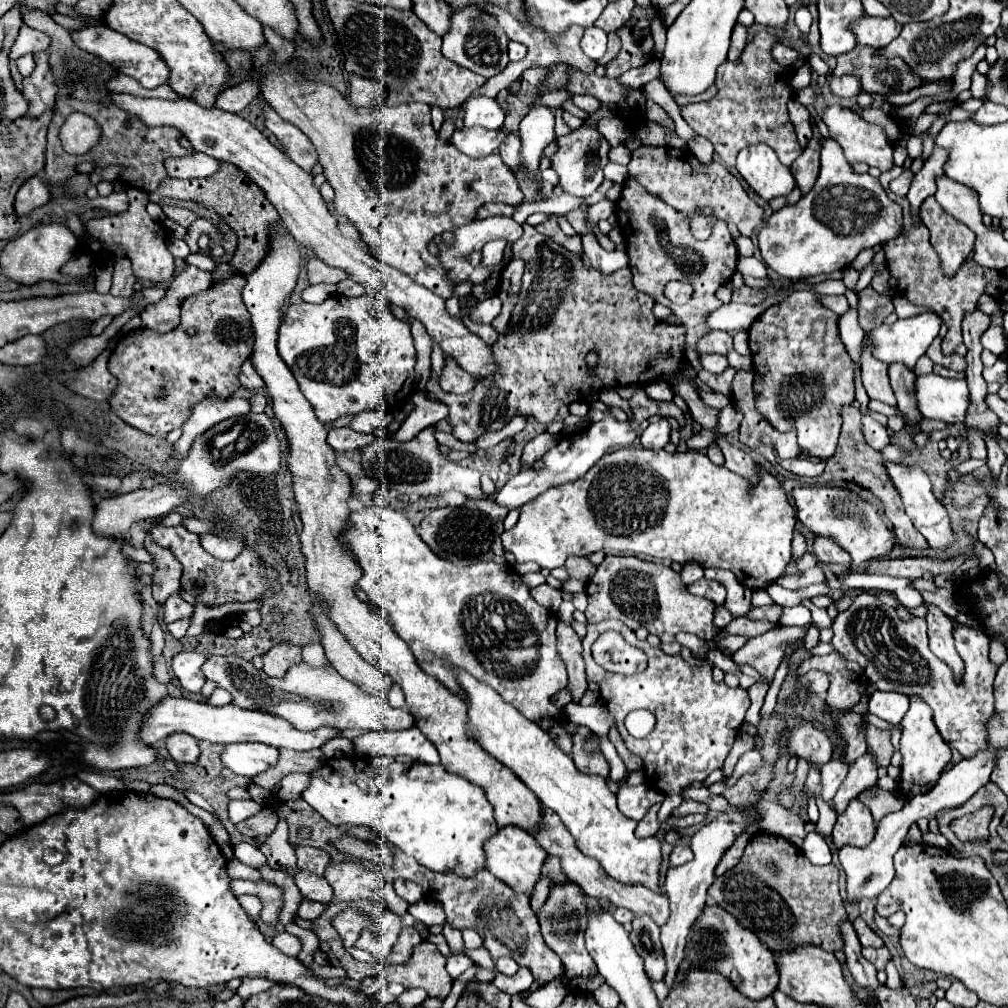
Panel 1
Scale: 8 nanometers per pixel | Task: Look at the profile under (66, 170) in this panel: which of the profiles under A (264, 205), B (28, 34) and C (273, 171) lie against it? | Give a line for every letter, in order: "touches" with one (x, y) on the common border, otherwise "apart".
A: touches (159, 186)
B: touches (41, 31)
C: touches (140, 117)

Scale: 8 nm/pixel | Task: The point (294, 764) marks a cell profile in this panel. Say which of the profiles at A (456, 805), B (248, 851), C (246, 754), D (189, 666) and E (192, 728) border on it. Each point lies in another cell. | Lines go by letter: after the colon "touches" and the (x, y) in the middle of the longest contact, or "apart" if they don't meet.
A: touches (318, 767)
B: apart
C: touches (270, 767)
D: apart
E: touches (299, 750)

